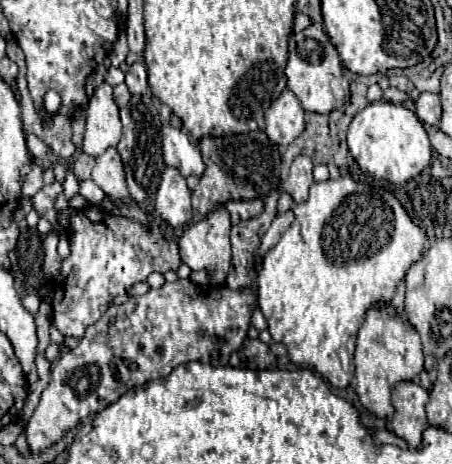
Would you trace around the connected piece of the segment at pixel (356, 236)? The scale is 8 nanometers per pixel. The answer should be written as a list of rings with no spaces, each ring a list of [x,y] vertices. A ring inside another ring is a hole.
[[[351,175],[313,183],[309,199],[295,205],[293,213],[295,219],[291,227],[263,259],[257,277],[257,305],[269,323],[273,341],[287,347],[295,365],[309,367],[333,387],[343,389],[351,383],[355,371],[355,339],[365,311],[377,301],[391,301],[397,283],[405,277],[405,271],[421,257],[427,237],[425,231],[413,223],[405,207],[391,191],[355,181]]]

